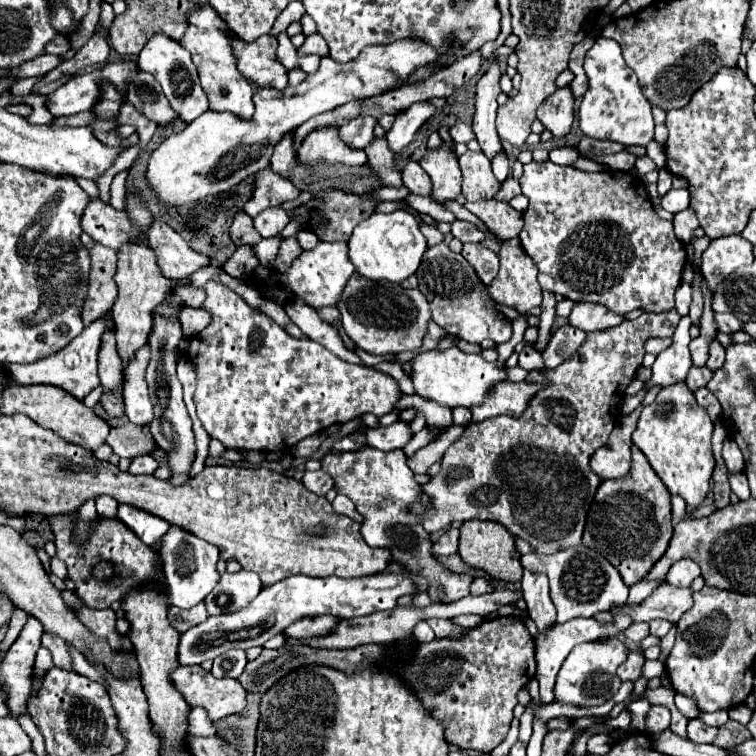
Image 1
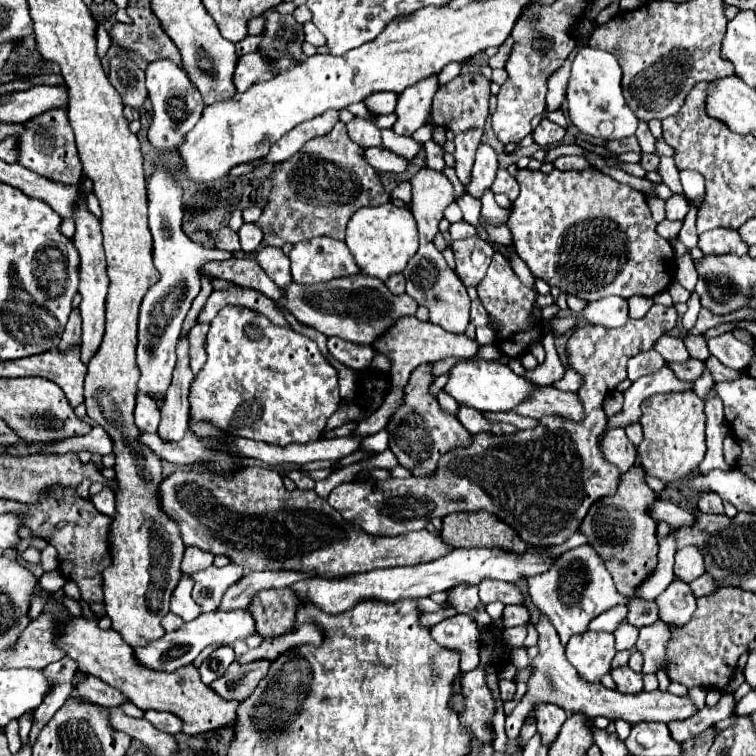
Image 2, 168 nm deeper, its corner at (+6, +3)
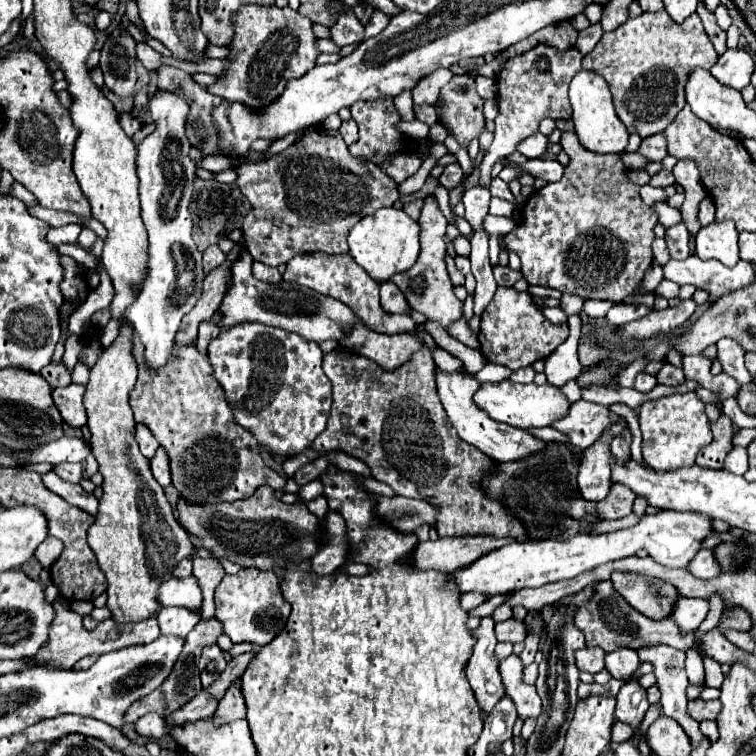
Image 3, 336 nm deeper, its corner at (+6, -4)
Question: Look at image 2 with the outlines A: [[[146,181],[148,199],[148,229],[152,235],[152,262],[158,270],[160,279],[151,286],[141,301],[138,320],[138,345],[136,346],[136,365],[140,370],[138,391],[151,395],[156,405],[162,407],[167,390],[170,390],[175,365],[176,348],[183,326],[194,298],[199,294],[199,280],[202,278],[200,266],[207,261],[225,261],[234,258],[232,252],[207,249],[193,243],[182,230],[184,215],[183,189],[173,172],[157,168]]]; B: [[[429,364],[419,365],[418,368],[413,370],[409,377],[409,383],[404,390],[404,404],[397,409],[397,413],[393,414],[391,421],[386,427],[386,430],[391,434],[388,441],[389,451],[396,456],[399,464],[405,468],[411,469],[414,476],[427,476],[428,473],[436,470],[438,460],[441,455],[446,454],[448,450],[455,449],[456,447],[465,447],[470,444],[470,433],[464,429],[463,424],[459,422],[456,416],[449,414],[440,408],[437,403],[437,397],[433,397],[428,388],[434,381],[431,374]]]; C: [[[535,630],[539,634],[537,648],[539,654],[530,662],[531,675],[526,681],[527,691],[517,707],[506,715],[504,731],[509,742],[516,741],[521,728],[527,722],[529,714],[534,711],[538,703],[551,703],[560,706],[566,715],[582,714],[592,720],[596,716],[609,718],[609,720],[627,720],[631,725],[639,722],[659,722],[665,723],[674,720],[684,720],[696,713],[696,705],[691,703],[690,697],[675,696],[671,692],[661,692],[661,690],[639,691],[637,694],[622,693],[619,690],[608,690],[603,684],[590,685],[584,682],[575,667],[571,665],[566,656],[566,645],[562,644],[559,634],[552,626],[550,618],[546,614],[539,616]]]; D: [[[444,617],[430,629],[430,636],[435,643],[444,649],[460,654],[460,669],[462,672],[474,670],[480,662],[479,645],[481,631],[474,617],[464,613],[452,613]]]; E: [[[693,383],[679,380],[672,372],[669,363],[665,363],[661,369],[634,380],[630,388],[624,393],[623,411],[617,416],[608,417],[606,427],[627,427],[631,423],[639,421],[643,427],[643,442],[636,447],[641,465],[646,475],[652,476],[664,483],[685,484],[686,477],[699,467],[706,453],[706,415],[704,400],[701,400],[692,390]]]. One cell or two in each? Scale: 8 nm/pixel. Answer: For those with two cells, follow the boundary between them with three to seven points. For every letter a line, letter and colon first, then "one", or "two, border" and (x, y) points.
A: one
B: one
C: one
D: one
E: two, border (691, 389), (659, 392), (650, 395), (639, 406), (641, 412), (639, 420)

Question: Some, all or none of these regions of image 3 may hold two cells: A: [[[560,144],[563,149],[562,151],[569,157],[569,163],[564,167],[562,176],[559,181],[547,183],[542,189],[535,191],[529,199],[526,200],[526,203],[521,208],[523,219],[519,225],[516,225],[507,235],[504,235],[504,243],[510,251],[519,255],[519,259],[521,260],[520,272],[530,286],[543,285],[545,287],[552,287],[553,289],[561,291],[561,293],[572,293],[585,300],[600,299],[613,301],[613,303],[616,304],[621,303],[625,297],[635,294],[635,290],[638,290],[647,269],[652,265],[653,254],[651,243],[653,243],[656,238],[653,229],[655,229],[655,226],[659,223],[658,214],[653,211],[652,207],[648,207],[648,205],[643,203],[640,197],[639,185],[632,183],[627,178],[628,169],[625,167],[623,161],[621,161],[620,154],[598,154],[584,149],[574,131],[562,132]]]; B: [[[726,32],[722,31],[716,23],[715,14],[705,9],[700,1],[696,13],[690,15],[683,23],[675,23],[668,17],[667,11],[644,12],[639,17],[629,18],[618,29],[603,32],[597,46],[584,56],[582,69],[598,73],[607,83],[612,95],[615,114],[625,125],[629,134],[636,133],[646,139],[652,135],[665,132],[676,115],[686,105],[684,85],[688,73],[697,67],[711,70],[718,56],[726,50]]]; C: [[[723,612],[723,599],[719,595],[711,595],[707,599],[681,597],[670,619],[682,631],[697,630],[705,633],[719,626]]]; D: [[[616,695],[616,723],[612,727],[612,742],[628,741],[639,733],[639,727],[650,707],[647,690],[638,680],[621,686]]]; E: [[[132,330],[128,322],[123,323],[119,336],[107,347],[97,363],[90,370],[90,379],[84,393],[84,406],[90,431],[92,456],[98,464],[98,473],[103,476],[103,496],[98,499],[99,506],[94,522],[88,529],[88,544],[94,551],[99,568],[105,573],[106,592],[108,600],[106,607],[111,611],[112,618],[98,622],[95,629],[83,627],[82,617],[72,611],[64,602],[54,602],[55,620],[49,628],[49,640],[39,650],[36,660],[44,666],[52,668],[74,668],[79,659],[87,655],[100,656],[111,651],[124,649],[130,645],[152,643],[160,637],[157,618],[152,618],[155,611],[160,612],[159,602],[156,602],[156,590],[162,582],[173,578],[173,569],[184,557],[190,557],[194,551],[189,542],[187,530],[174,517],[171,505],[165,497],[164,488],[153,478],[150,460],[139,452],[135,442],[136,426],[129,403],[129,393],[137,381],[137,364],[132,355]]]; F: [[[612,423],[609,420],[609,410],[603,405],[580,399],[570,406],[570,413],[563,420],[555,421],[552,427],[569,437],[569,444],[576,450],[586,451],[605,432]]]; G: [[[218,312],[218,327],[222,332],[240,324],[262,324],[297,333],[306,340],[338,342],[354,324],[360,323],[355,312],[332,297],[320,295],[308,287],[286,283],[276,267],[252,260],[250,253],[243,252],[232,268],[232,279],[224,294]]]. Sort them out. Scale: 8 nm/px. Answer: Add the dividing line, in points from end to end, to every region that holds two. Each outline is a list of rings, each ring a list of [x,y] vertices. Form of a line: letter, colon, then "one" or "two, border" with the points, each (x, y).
A: one
B: two, border (696, 12), (706, 34), (717, 56)
C: two, border (707, 599), (708, 612), (697, 629)
D: two, border (616, 720), (628, 723), (633, 728), (635, 735)
E: two, border (151, 618), (130, 623), (122, 623), (111, 619)
F: one
G: two, border (254, 261), (251, 264), (251, 273), (256, 278), (274, 283), (282, 281)

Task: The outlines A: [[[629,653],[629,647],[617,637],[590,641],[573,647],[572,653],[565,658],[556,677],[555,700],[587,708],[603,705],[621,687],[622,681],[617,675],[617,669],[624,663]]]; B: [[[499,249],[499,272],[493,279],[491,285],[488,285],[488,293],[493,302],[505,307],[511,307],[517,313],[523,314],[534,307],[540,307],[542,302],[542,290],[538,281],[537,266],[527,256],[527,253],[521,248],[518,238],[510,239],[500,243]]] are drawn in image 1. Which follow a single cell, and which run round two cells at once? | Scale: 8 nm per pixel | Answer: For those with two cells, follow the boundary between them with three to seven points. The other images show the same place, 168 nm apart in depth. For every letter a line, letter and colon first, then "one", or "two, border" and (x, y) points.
A: one
B: one

